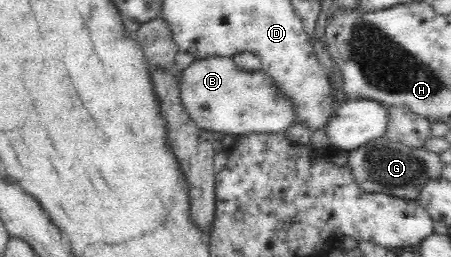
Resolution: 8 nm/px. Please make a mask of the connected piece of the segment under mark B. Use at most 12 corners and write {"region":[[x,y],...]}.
{"region":[[233,57],[179,72],[181,104],[203,130],[284,133],[294,106]]}

